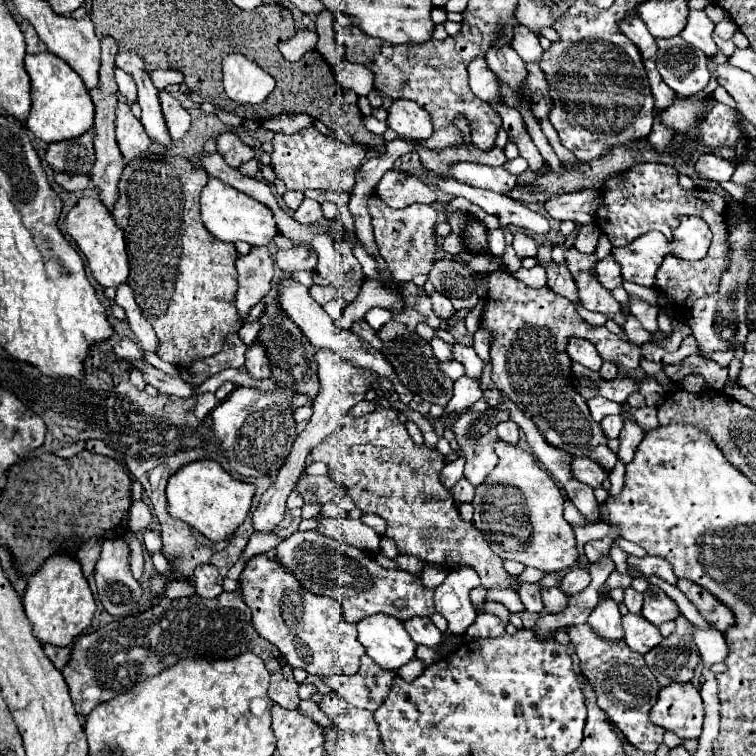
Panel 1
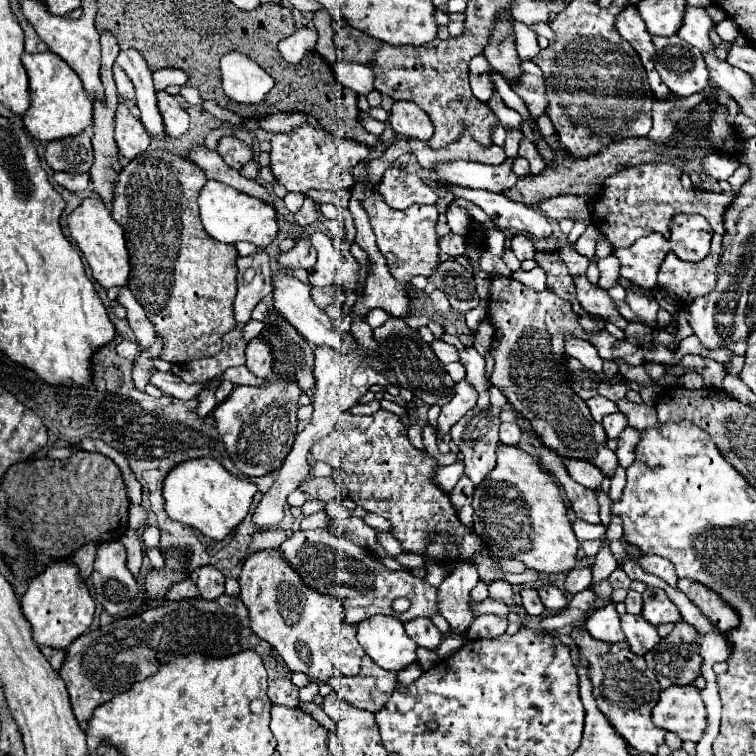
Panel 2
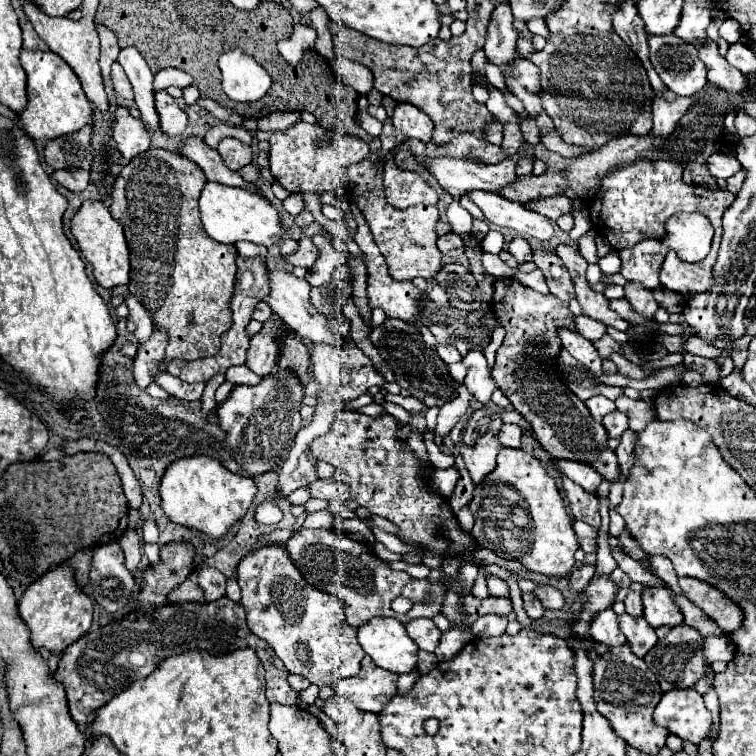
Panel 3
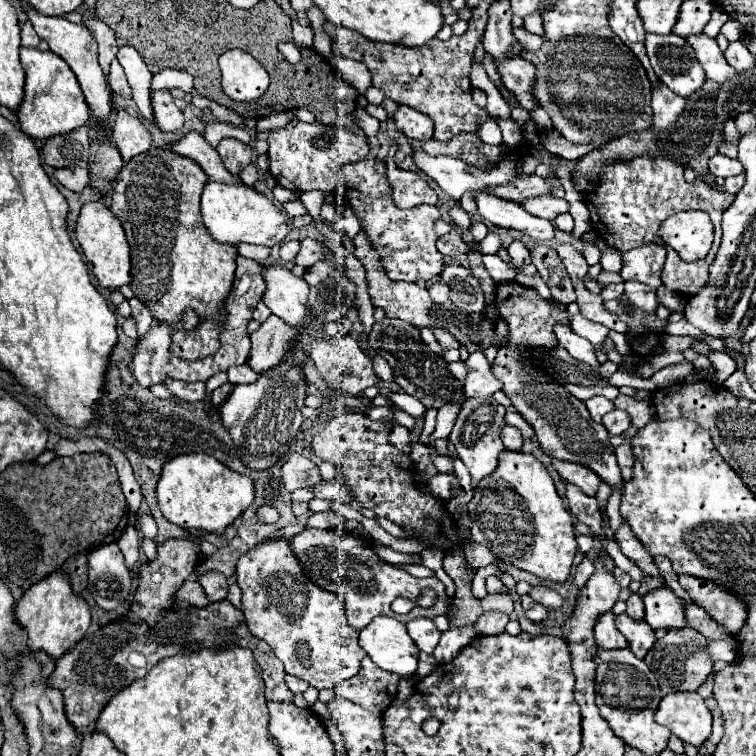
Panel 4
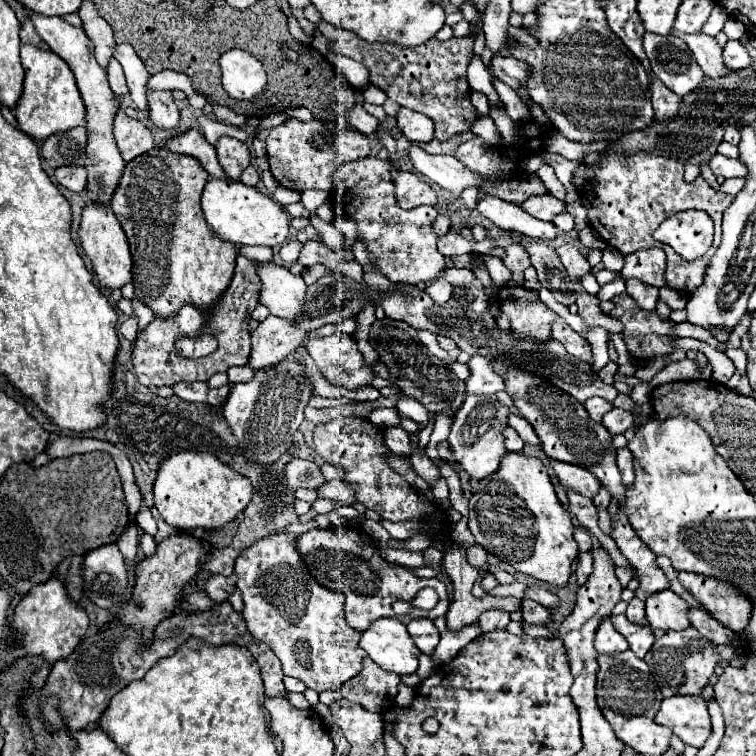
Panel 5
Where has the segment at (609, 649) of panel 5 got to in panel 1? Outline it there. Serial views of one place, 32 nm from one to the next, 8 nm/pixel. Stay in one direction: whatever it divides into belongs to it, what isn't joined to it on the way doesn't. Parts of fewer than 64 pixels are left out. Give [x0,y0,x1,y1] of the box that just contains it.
[588,596,624,640]

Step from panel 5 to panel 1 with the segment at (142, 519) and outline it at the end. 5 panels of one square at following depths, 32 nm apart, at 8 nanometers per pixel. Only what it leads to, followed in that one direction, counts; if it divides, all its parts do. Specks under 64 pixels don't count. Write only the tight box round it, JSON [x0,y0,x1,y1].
[144,530,162,552]

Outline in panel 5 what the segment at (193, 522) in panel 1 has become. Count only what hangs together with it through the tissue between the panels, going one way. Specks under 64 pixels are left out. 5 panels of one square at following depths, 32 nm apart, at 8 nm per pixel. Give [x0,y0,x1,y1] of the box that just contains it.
[154,452,252,530]

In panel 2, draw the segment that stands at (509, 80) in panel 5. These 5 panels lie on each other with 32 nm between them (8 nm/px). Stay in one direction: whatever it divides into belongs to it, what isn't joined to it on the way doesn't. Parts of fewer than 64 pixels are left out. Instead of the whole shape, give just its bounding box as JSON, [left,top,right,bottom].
[510,62,546,118]

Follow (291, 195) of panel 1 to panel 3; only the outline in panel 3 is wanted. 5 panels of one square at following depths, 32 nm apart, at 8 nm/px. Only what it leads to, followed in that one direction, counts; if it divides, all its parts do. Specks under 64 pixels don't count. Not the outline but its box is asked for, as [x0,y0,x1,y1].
[282,194,304,216]

